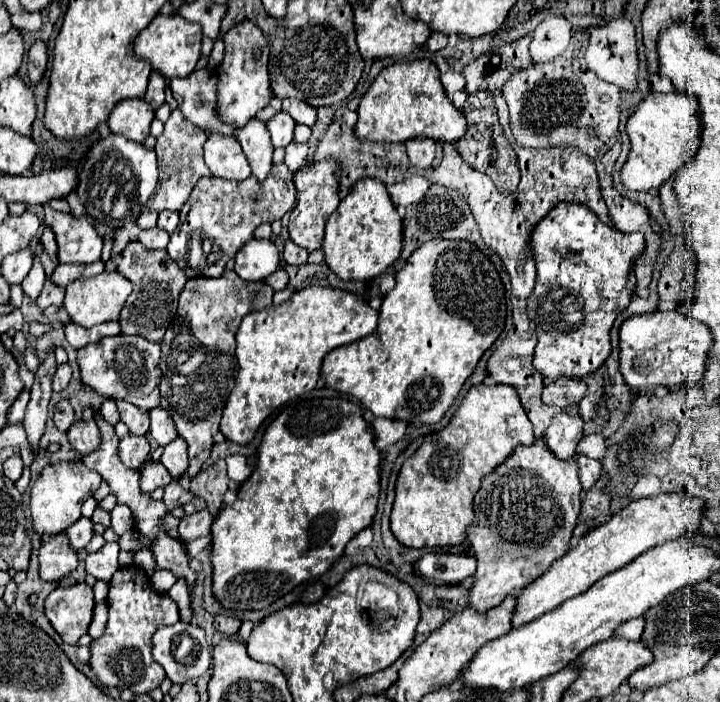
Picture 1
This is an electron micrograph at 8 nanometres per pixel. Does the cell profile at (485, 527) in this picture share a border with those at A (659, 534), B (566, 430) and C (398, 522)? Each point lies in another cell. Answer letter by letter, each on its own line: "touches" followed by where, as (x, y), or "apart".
A: touches (547, 570)
B: touches (557, 456)
C: touches (484, 477)

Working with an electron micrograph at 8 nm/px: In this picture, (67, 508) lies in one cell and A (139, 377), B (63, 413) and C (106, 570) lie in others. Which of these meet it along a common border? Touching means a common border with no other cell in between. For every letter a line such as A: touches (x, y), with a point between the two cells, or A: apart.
A: apart
B: apart
C: apart

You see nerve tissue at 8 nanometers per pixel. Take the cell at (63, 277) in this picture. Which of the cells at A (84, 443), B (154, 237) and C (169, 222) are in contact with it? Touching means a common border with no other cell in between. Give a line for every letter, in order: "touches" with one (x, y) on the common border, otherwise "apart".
A: apart
B: apart
C: apart

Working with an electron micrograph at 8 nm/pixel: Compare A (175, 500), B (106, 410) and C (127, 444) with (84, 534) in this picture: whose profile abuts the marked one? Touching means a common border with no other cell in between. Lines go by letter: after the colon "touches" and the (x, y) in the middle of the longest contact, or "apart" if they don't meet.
A: apart
B: apart
C: apart

